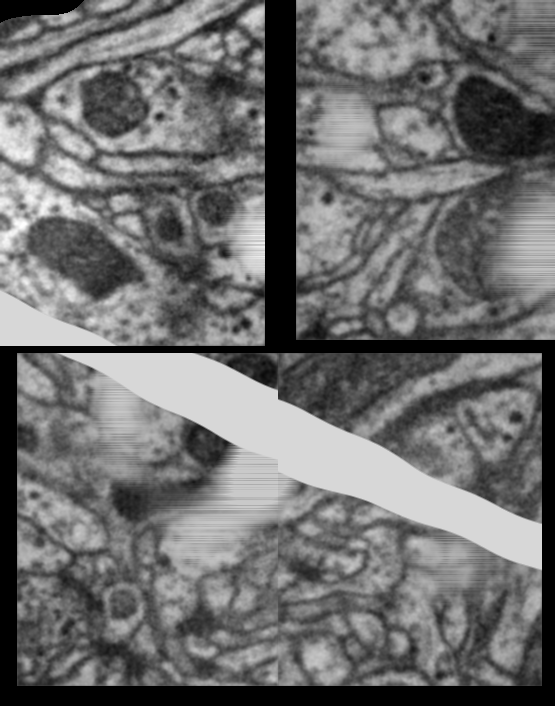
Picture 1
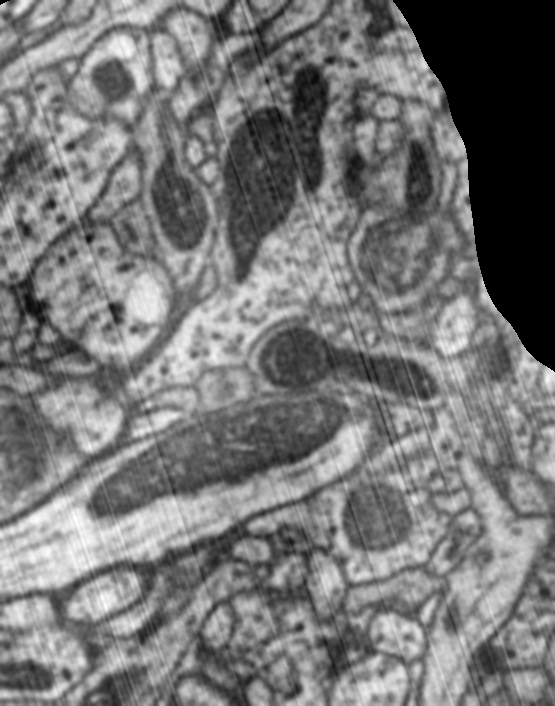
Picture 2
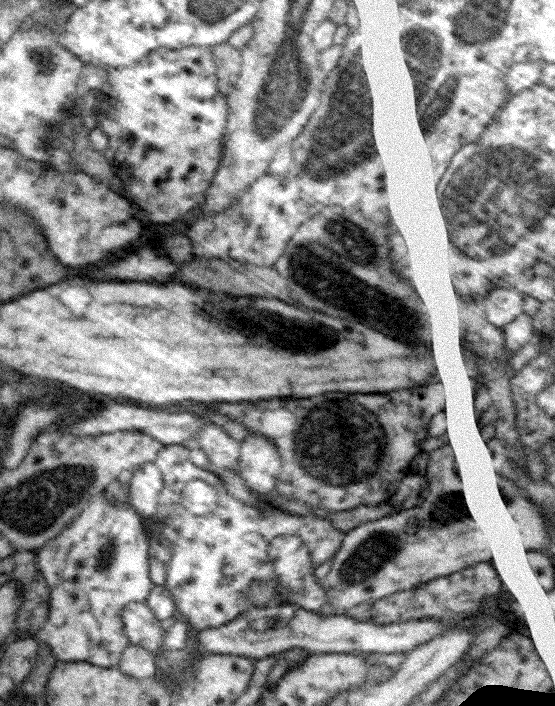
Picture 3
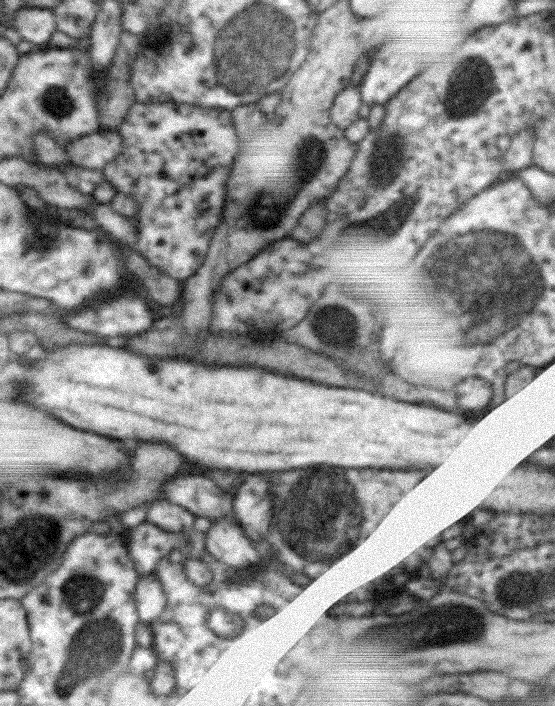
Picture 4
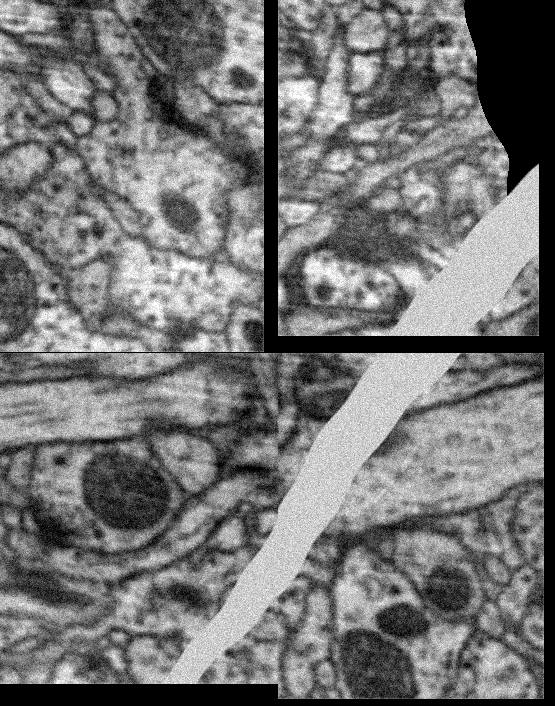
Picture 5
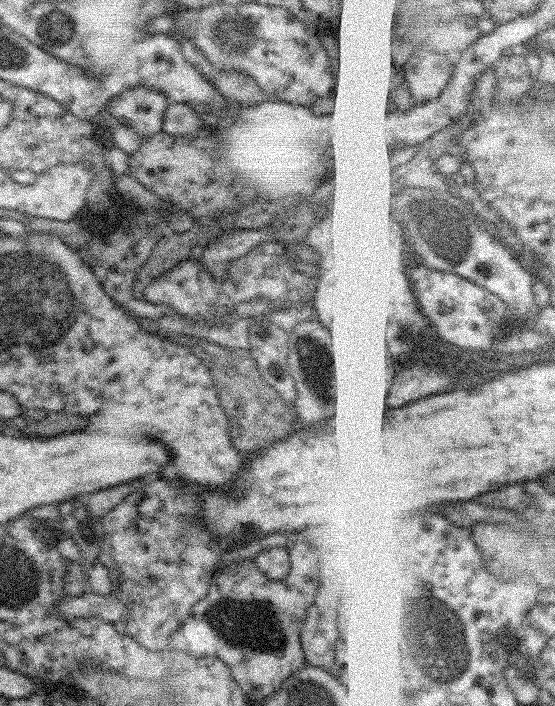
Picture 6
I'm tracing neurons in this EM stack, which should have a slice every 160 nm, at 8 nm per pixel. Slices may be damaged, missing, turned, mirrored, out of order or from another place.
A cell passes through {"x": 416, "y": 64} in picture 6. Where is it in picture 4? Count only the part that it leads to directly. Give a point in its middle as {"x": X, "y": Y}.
{"x": 53, "y": 93}

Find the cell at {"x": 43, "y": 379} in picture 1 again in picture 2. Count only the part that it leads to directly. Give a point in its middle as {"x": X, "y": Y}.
{"x": 365, "y": 129}

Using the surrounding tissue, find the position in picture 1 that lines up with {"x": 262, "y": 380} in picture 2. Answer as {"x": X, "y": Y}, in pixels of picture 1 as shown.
{"x": 270, "y": 378}

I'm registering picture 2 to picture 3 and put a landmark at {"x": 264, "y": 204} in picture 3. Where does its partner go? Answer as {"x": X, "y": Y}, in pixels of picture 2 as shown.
{"x": 222, "y": 317}

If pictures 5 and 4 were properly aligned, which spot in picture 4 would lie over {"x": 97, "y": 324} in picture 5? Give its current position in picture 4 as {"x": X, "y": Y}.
{"x": 345, "y": 319}

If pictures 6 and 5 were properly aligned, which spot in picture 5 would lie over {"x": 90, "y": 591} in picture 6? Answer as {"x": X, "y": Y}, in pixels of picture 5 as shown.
{"x": 13, "y": 548}

